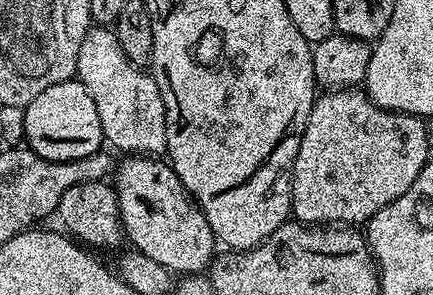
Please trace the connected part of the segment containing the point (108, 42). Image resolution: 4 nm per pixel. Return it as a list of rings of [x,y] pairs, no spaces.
[[[98,25],[86,33],[84,43],[80,47],[80,55],[77,57],[76,77],[92,96],[93,103],[96,104],[103,140],[108,145],[111,144],[128,155],[158,157],[165,152],[167,145],[166,108],[160,89],[156,86],[154,77],[147,70],[131,63],[111,28]]]

